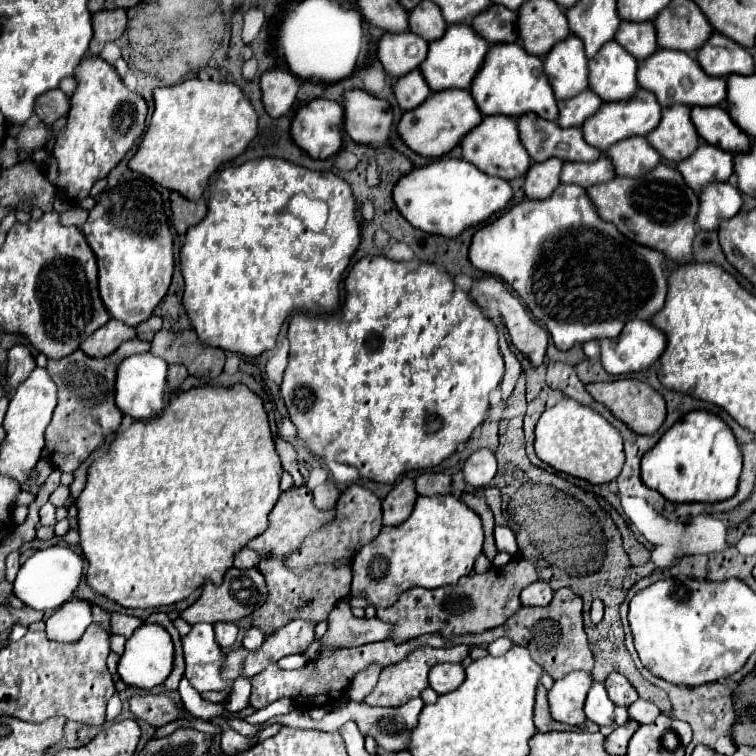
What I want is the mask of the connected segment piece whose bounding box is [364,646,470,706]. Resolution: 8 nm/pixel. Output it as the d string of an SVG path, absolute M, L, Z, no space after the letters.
M422 646L416 648L406 660L402 660L400 664L394 664L392 668L384 668L380 674L380 680L376 684L376 688L372 690L372 694L368 694L364 698L366 704L370 706L400 706L406 704L412 698L418 698L422 694L422 690L428 688L428 672L432 666L442 664L442 662L462 662L468 656L468 646L452 646L452 648L430 648L430 646Z

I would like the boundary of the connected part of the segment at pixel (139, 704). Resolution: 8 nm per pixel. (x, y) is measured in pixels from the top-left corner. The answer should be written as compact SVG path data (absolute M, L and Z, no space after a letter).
M140 694L130 698L130 710L136 718L160 728L178 718L178 708L168 694Z

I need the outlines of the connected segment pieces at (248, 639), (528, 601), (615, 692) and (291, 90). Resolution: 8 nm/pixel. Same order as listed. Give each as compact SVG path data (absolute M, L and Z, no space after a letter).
M250 628L250 630L246 632L244 640L242 640L242 646L244 646L246 650L250 650L250 652L256 652L256 650L262 646L264 638L266 638L266 636L264 636L260 630L256 630L256 628Z
M538 580L536 584L530 584L528 588L522 590L520 594L520 600L522 600L522 606L548 606L550 600L552 600L552 588Z
M612 672L606 682L604 682L606 690L608 690L608 696L610 700L616 704L616 706L630 706L638 700L638 692L634 690L634 686L618 672Z
M268 70L260 78L264 108L272 118L284 116L296 102L300 80L288 70Z

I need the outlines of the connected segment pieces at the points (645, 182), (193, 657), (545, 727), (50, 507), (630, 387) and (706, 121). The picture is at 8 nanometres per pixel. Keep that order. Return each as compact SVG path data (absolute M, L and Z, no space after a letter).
M658 164L638 180L616 176L608 184L596 184L588 188L588 196L596 204L600 216L604 220L612 220L626 238L664 252L676 264L688 264L694 260L692 242L696 236L700 200L698 194L684 184L676 168Z
M194 624L184 636L186 678L198 692L230 692L234 680L224 676L226 654L214 640L212 624Z
M538 684L536 690L536 708L534 708L534 724L538 732L552 732L552 730L566 730L568 726L554 722L550 716L550 708L548 708L548 696L542 684Z
M44 504L40 508L40 524L42 526L56 526L56 506L54 504Z
M616 380L616 382L598 382L598 384L588 384L588 392L594 396L594 400L602 402L618 420L622 420L632 432L640 436L652 436L662 422L666 420L666 402L664 398L650 388L648 384L640 380Z
M694 106L692 122L698 134L716 148L722 148L732 154L750 152L752 148L752 140L744 132L740 132L740 128L732 122L732 118L722 106L712 106L712 108Z

